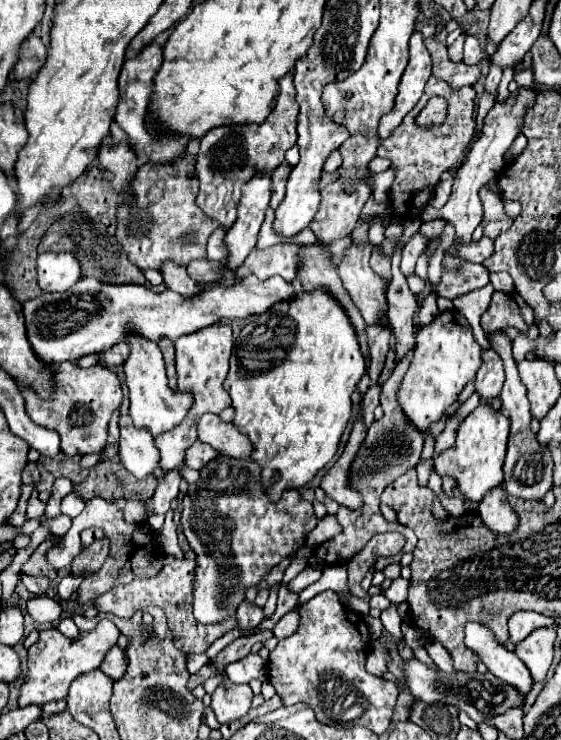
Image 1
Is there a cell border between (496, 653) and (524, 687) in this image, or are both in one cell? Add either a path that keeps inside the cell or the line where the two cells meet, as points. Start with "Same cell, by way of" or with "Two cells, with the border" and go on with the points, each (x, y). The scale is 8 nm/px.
Same cell, by way of (511, 669)

